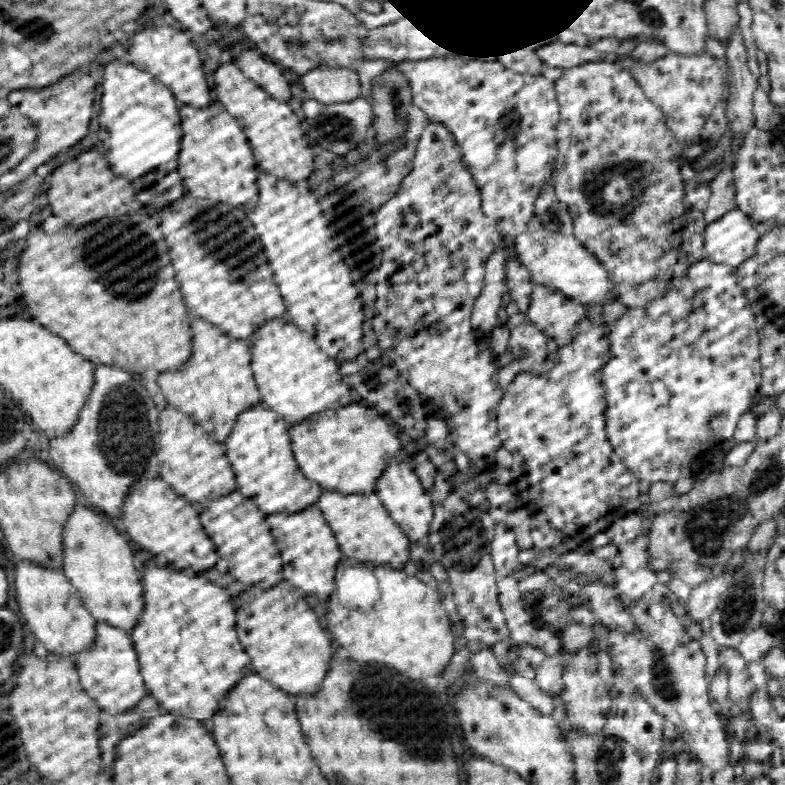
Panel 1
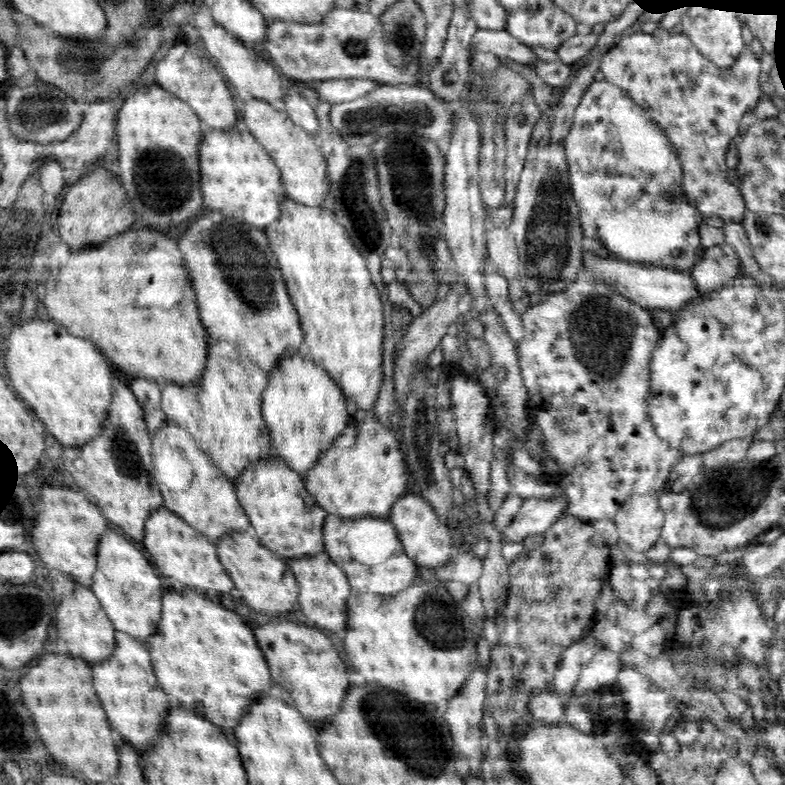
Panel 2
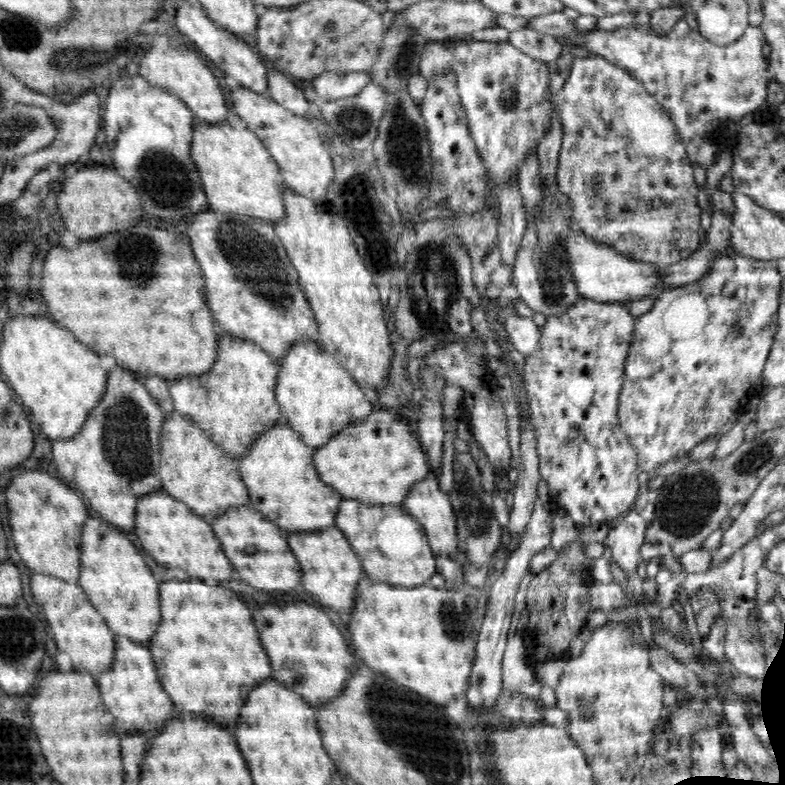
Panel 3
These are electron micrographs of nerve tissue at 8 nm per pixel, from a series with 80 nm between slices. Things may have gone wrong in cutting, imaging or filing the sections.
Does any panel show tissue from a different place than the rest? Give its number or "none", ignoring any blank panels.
none

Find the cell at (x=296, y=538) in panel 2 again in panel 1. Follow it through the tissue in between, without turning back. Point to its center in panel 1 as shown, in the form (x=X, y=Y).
(x=261, y=449)

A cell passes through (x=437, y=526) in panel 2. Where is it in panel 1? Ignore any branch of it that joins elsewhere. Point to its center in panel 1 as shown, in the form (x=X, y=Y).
(x=406, y=499)

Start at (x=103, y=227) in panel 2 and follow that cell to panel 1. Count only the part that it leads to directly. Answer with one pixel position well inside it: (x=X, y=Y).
(x=81, y=191)

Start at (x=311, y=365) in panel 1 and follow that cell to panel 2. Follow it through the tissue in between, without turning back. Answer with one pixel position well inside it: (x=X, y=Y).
(x=304, y=415)

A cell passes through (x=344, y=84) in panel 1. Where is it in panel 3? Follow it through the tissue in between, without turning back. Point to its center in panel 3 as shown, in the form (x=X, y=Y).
(x=332, y=86)

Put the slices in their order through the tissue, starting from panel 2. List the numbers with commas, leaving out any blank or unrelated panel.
2, 3, 1

